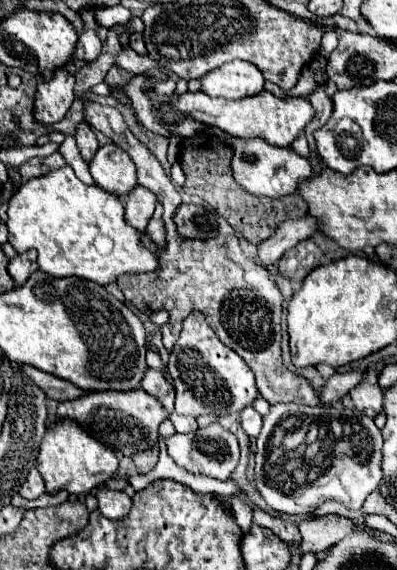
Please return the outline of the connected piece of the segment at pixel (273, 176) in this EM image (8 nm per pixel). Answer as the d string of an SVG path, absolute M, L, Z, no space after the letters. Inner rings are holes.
M207 129L207 133L221 137L223 141L227 141L229 147L233 147L233 153L235 153L233 155L233 177L237 179L239 185L243 185L253 195L265 195L265 197L273 197L273 199L295 195L299 185L313 175L309 159L297 155L291 147L285 147L285 149L275 147L259 137L257 139L231 137L231 135L223 133L221 129Z

